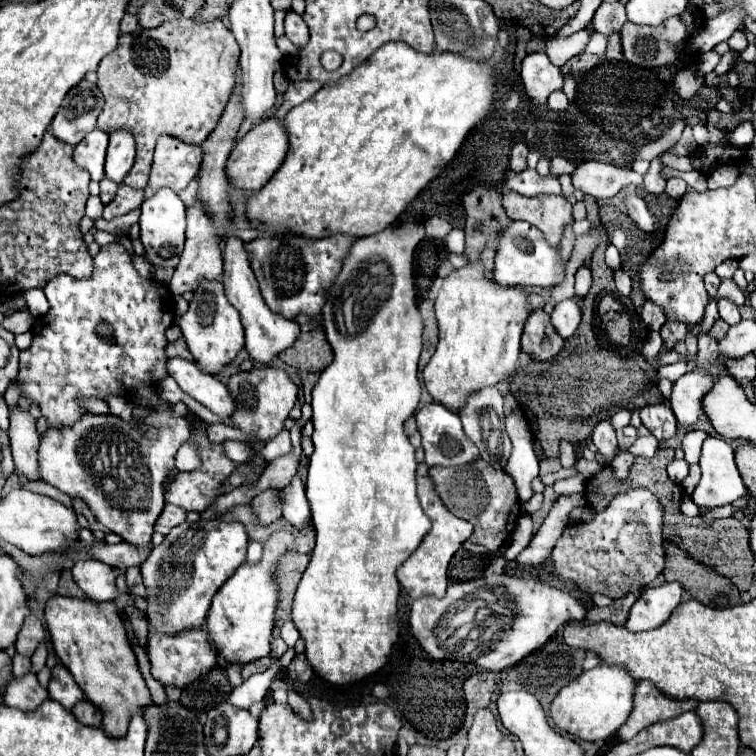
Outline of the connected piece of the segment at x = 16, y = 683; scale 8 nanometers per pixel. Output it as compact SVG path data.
M33 673L11 679L5 689L5 705L17 707L21 711L35 711L45 699L49 699L47 689L43 689Z

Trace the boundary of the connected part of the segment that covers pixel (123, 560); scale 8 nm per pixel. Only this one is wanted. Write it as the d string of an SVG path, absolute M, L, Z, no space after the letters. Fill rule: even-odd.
M117 543L117 545L99 545L99 547L89 547L89 551L103 563L107 563L114 569L125 570L131 566L139 566L147 559L149 549L137 551L135 547L129 547L127 543Z

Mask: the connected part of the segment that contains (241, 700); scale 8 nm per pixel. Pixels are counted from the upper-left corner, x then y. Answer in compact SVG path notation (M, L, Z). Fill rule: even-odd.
M275 661L265 673L257 673L253 677L249 677L247 681L243 681L243 685L235 687L231 697L227 699L227 703L237 709L249 709L253 703L263 701L269 685L277 673L279 673L279 669L277 669L277 661Z

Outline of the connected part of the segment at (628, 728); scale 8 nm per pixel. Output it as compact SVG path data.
M641 681L635 685L633 711L631 711L629 719L617 729L617 735L623 741L629 741L641 729L645 729L657 721L673 719L685 711L695 711L695 707L697 707L697 701L693 701L693 699L685 699L685 701L671 699L671 697L663 695L661 691L657 691L657 687L653 687L651 683Z

